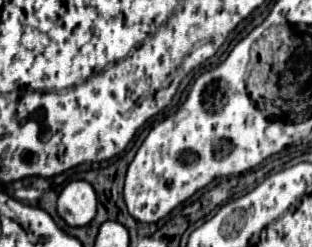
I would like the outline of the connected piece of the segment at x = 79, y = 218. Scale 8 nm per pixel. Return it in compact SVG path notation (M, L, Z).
M72 180L58 196L58 214L68 226L86 226L96 216L96 192L86 180Z

